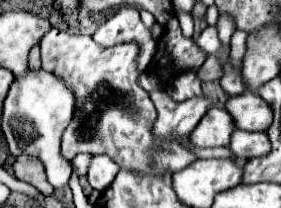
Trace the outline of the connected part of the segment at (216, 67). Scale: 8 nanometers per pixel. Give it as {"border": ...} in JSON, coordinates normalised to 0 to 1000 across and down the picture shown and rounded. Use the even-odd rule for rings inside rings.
{"border":[[[740,274],[726,293],[726,313],[705,332],[705,380],[783,380],[790,370],[790,322],[783,322],[783,293],[776,274]]]}

